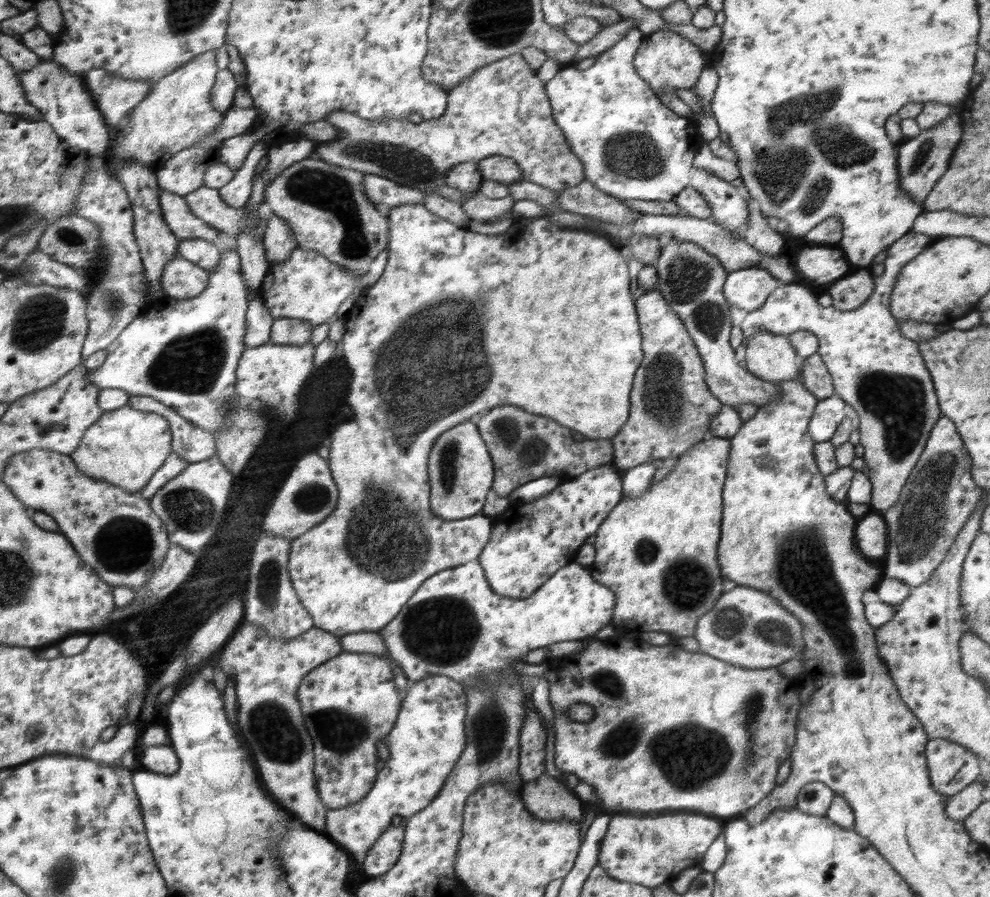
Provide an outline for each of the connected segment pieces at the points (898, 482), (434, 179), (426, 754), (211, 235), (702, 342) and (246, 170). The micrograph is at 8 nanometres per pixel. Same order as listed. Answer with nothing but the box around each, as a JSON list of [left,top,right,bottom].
[[741,231,942,514],[314,53,585,230],[325,674,467,864],[159,189,221,243],[654,238,781,410],[219,143,268,208]]

